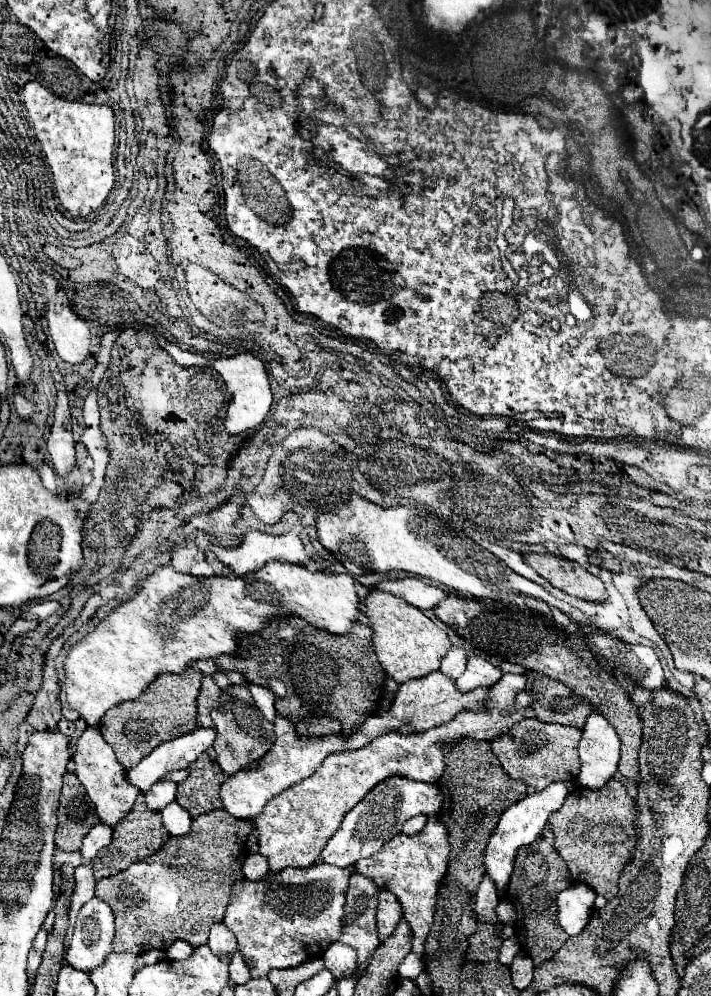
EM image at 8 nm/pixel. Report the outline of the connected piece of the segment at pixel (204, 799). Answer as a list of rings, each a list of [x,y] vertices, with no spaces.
[[[202,754],[188,768],[188,778],[182,784],[178,784],[176,802],[184,806],[192,818],[220,808],[218,790],[222,782],[226,782],[226,778],[228,776],[220,770],[220,766],[212,762],[208,754]]]

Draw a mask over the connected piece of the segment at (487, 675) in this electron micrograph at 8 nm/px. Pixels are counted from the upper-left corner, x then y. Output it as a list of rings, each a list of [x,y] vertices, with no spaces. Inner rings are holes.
[[[472,656],[466,672],[456,680],[456,686],[462,692],[470,692],[474,688],[490,688],[498,682],[498,678],[502,678],[502,670],[498,666],[492,666],[480,656]]]

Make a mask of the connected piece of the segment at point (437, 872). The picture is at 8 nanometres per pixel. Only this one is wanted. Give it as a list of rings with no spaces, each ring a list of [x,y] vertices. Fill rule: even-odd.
[[[428,818],[424,830],[414,836],[398,834],[398,838],[392,838],[382,846],[378,854],[372,854],[370,858],[364,858],[362,862],[354,864],[354,872],[374,880],[374,884],[380,890],[390,890],[398,902],[402,904],[403,917],[408,920],[412,928],[412,950],[408,956],[402,960],[398,974],[400,978],[410,978],[416,980],[418,974],[424,970],[424,942],[432,926],[434,918],[434,904],[436,904],[436,892],[442,876],[446,874],[448,868],[448,836],[446,828],[438,818]]]

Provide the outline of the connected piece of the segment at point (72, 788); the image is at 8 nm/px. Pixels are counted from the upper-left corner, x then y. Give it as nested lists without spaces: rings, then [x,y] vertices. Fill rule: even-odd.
[[[66,772],[58,808],[56,848],[66,852],[80,850],[84,836],[90,832],[94,824],[98,824],[98,814],[94,810],[94,804],[90,802],[76,774]]]

